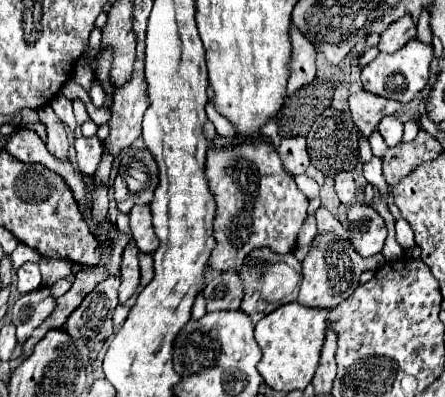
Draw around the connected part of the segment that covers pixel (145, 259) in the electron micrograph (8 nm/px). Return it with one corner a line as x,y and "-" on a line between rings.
139,253
139,267
141,267
141,287
145,287
153,279
153,255

